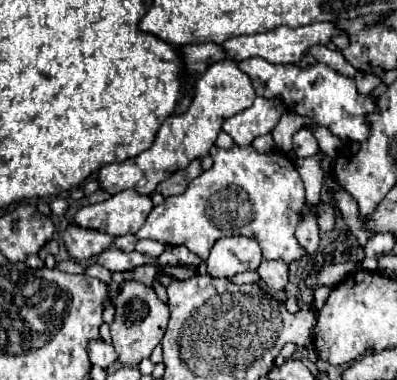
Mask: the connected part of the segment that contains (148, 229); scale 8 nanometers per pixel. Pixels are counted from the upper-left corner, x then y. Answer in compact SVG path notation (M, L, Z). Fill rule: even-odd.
M213 145L211 159L213 167L195 177L183 195L167 197L157 205L135 237L155 239L165 245L185 245L201 261L207 259L217 239L231 235L257 239L263 259L291 263L307 255L295 237L305 207L305 189L293 161L285 159L281 151L257 153L253 147L237 145L227 151ZM285 161L287 169L283 165Z

